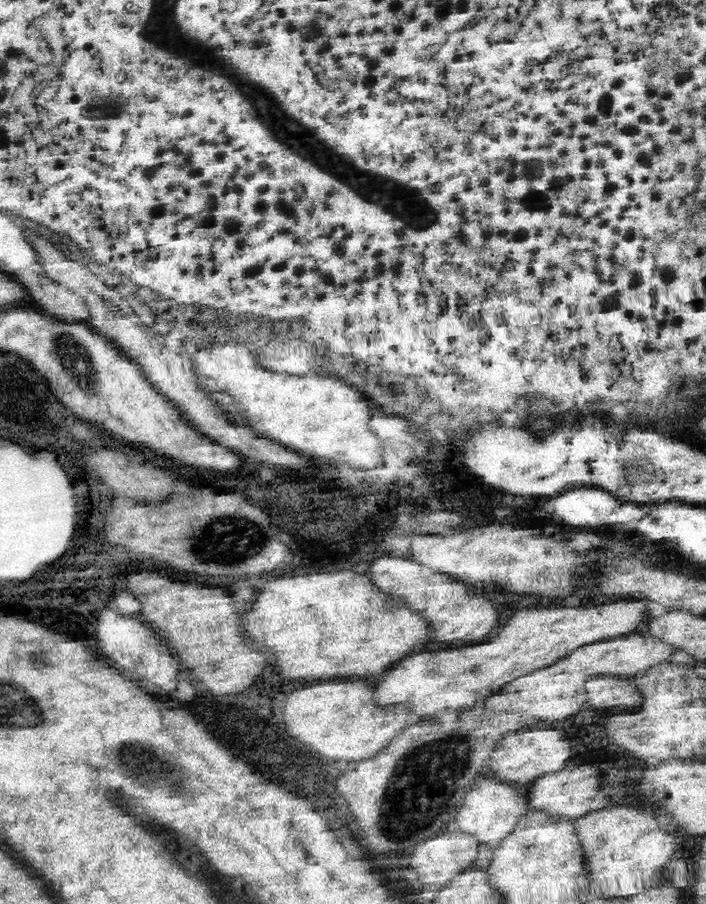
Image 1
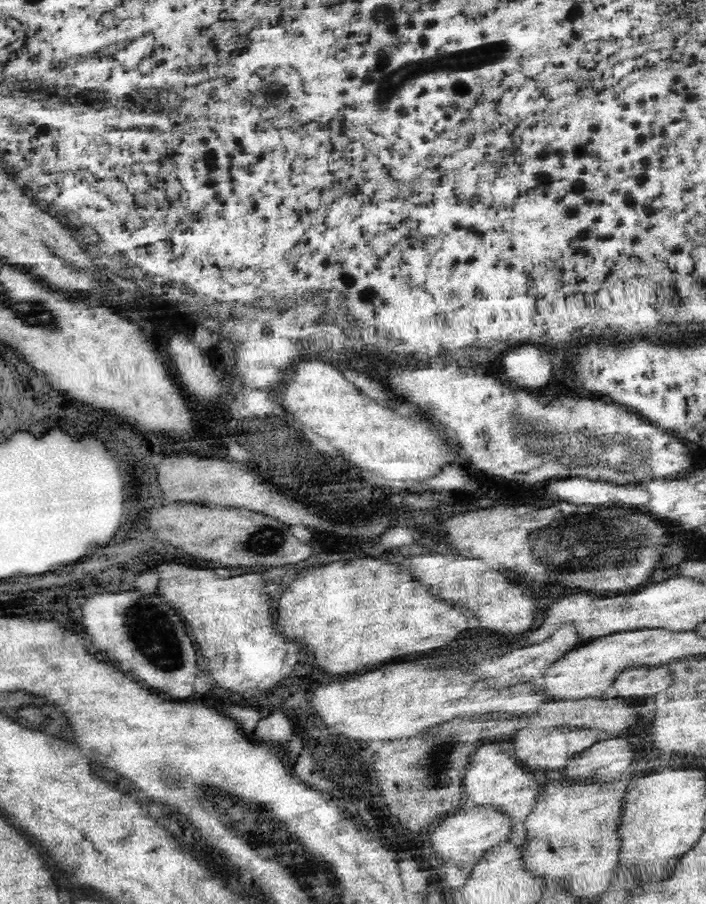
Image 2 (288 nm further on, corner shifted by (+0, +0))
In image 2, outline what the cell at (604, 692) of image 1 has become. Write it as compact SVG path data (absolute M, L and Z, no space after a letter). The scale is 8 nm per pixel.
M668 666L660 668L630 668L620 672L612 682L616 690L616 698L620 700L636 700L644 702L650 696L660 694L672 684L672 676L668 674Z

